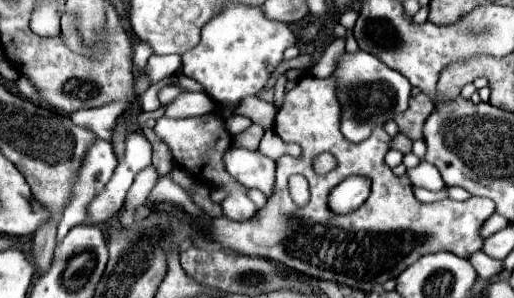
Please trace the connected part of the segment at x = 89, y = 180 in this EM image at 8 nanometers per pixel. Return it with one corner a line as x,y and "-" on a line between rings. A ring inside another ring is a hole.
97,139
93,145
89,145
81,167
77,171
77,177
73,181
71,199
69,205
63,211
63,217
57,225
57,239
61,241
67,231
79,223
85,223
89,213
89,203
105,189
107,181
111,179
117,165
117,157
113,153
113,147
109,141

